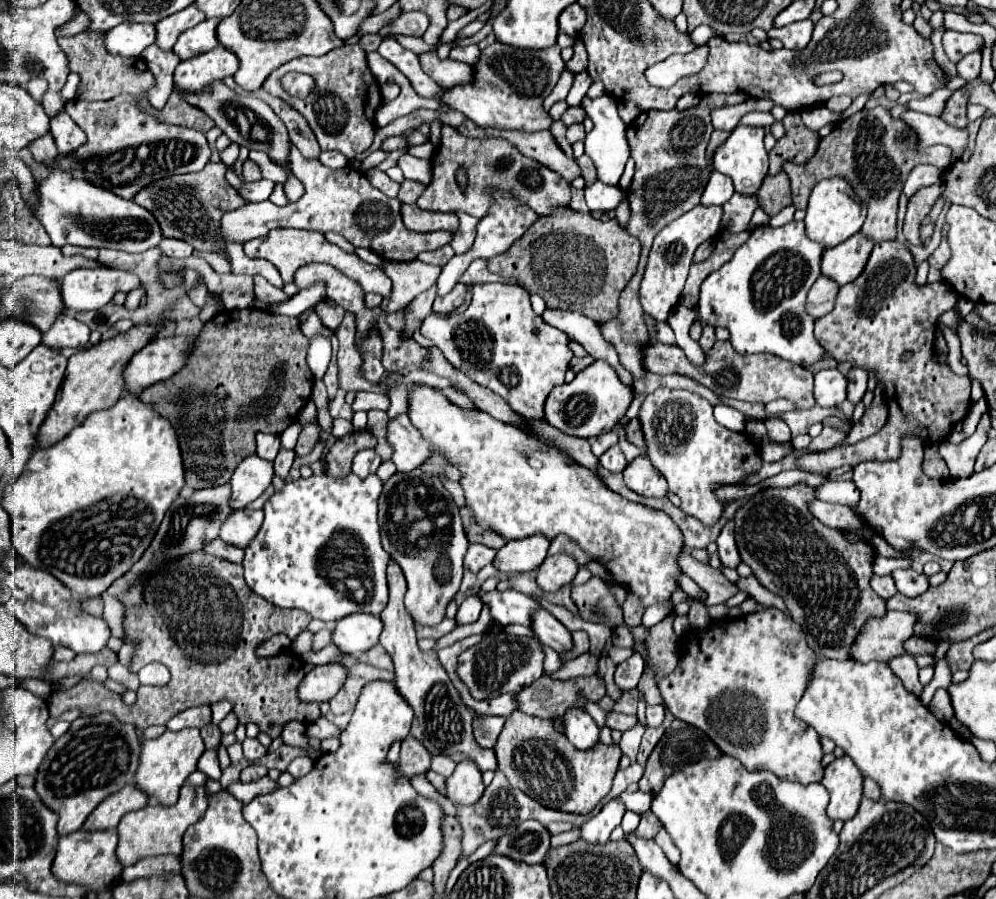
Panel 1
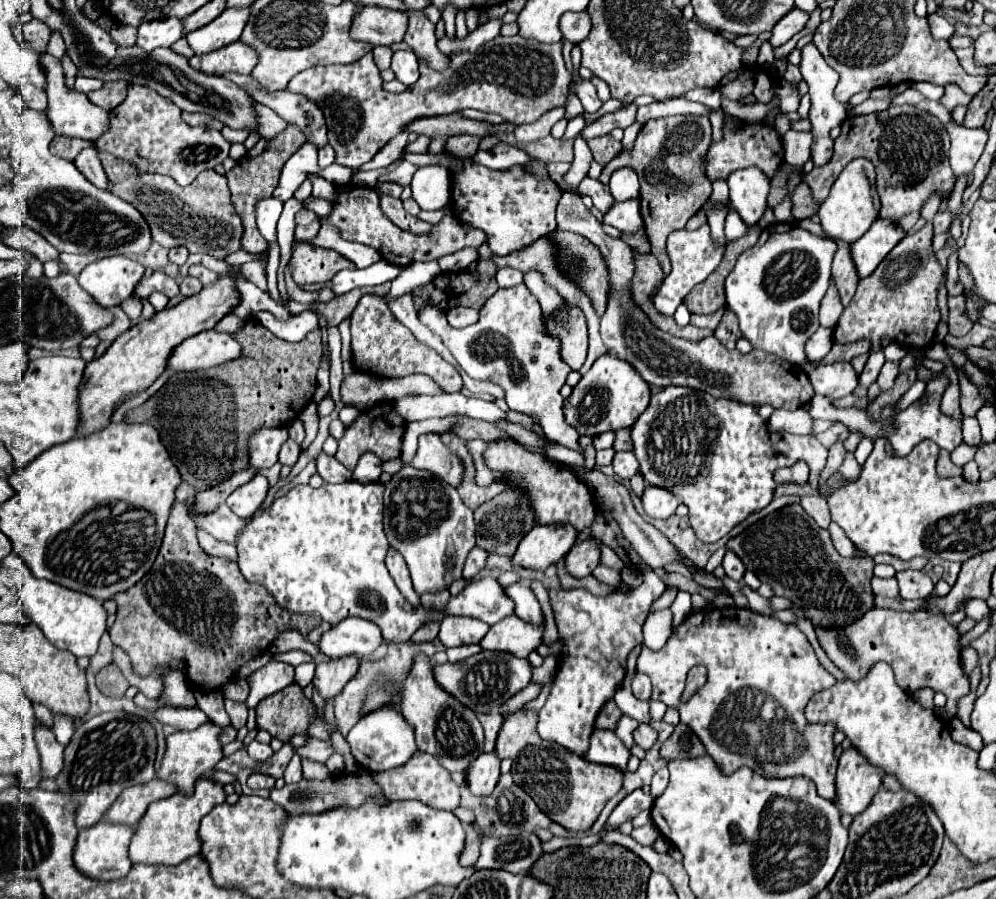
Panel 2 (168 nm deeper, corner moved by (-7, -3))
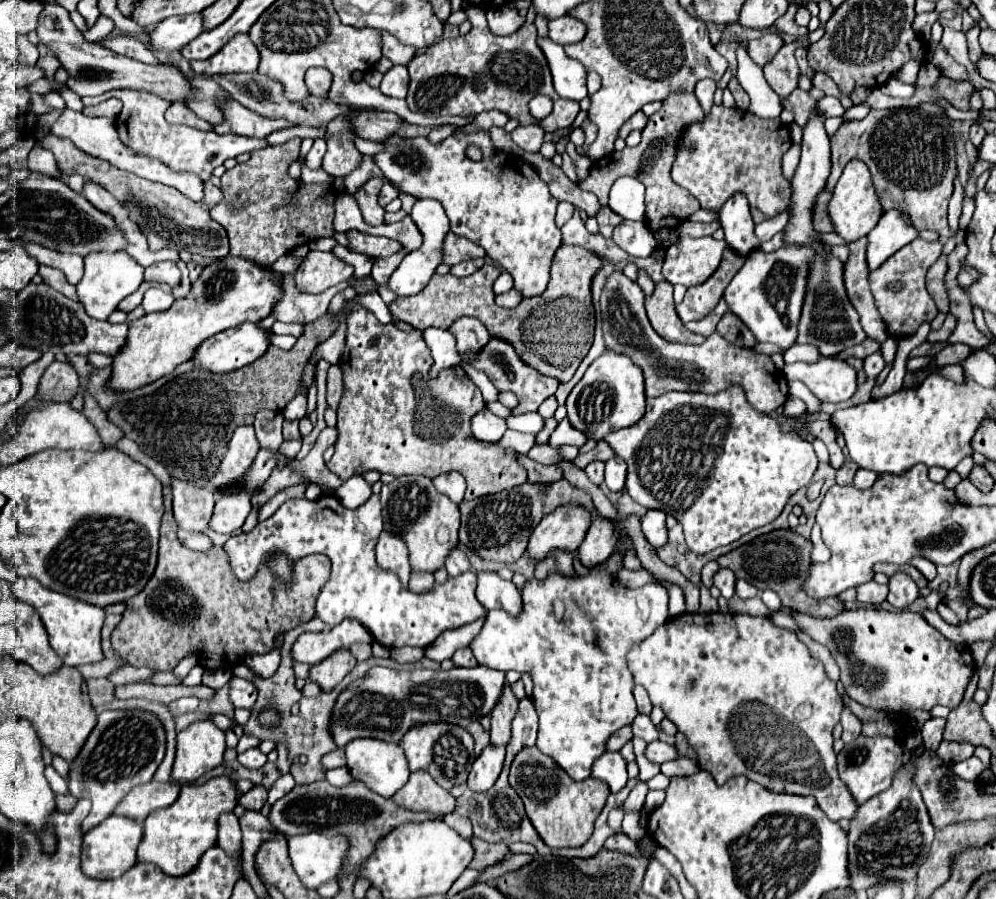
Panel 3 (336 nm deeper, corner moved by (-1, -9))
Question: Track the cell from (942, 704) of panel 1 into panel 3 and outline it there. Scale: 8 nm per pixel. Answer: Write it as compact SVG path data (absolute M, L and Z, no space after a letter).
M855 609L841 611L829 619L793 613L793 619L809 637L831 649L841 669L845 693L865 707L895 713L911 713L915 709L931 711L935 705L953 709L961 703L975 673L969 647L945 639L919 613Z

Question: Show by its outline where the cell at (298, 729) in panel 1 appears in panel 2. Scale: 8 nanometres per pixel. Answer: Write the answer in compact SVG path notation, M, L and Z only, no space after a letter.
M309 737L305 745L297 747L297 753L299 757L305 757L305 759L313 759L317 763L325 763L331 753L333 753L333 747L329 741L321 741L321 739L315 739L315 737Z

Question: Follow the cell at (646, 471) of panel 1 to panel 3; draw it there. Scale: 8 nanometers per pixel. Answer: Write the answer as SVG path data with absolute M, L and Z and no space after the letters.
M649 509L647 515L641 519L641 525L643 525L643 533L645 533L649 545L655 551L665 547L665 543L667 543L667 527L665 527L665 513L663 511Z

